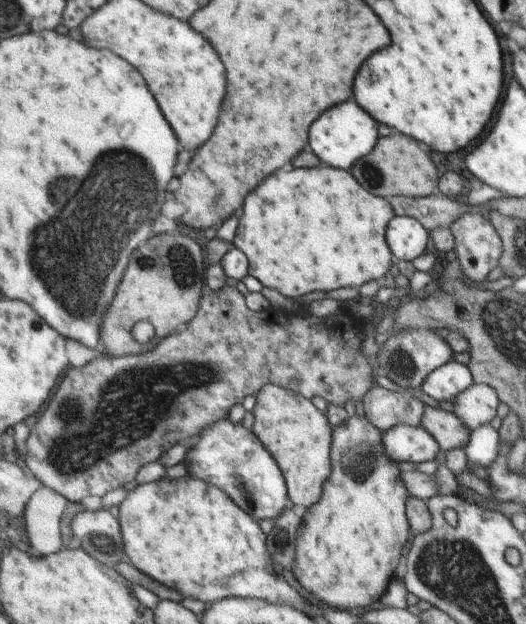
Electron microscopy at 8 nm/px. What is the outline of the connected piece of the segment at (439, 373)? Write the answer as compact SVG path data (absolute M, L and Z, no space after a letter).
M452 360L428 374L420 387L420 391L440 403L444 400L452 401L456 399L473 384L474 380L467 366Z

